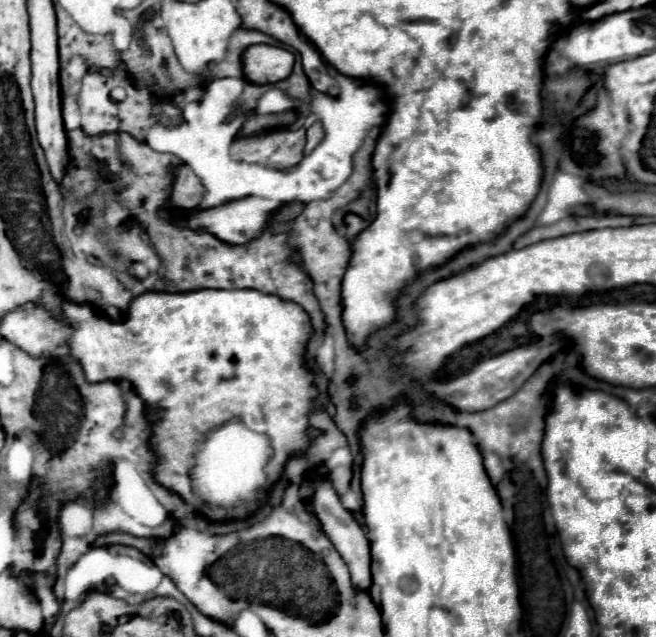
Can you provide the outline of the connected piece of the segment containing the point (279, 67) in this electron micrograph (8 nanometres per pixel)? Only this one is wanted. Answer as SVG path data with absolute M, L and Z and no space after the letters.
M253 45L243 53L245 77L257 85L277 83L289 77L293 61L293 53L269 45Z

